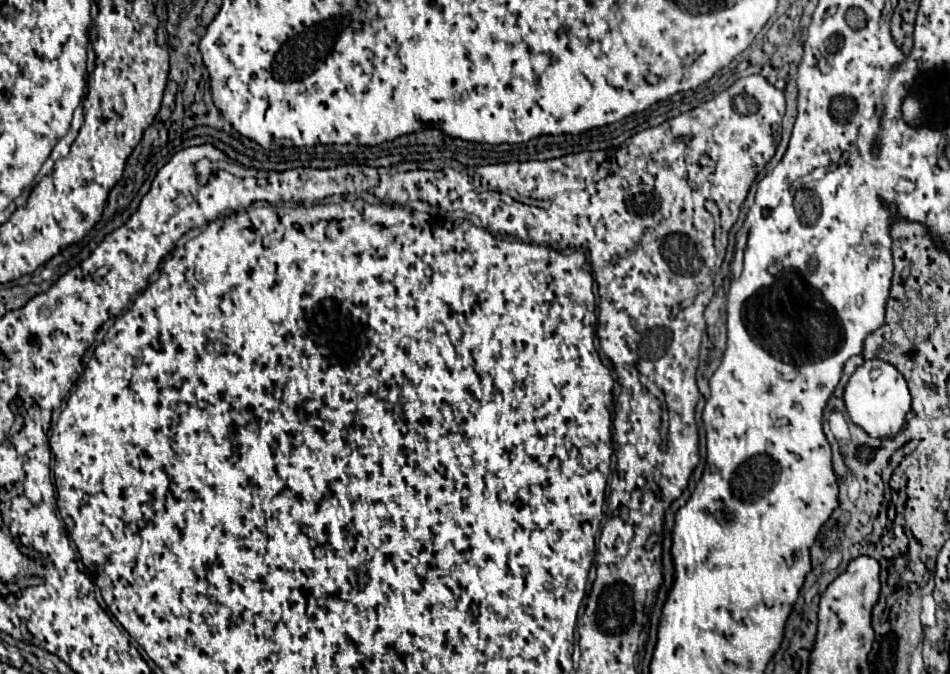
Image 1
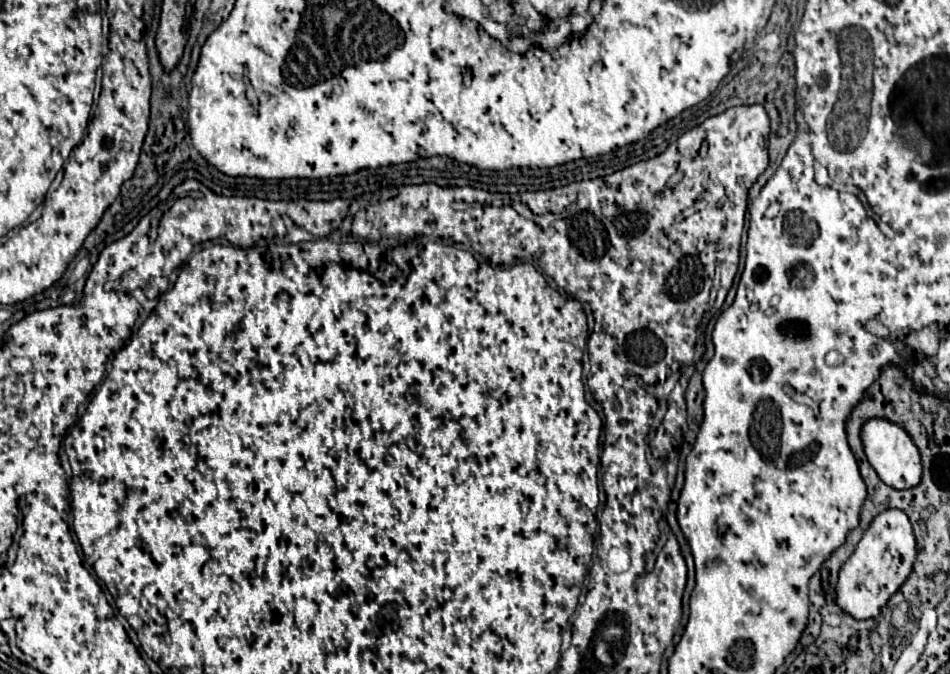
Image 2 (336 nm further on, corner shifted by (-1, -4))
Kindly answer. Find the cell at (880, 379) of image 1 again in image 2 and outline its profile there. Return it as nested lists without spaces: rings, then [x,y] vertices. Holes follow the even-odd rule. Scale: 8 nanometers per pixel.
[[[872,418],[864,424],[862,428],[862,442],[864,442],[864,452],[876,474],[884,484],[896,490],[906,490],[914,488],[920,484],[922,478],[922,464],[920,464],[920,452],[914,446],[912,438],[896,424],[882,420],[882,418]]]

